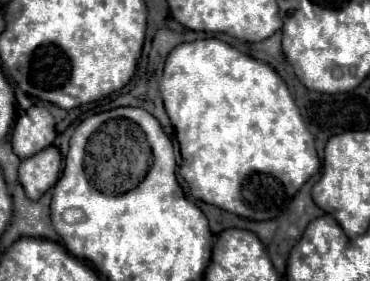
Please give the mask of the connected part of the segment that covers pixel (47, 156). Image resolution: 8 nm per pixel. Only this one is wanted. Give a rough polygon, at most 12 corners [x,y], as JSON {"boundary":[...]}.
{"boundary":[[52,145],[22,159],[20,183],[30,199],[40,199],[62,171]]}

